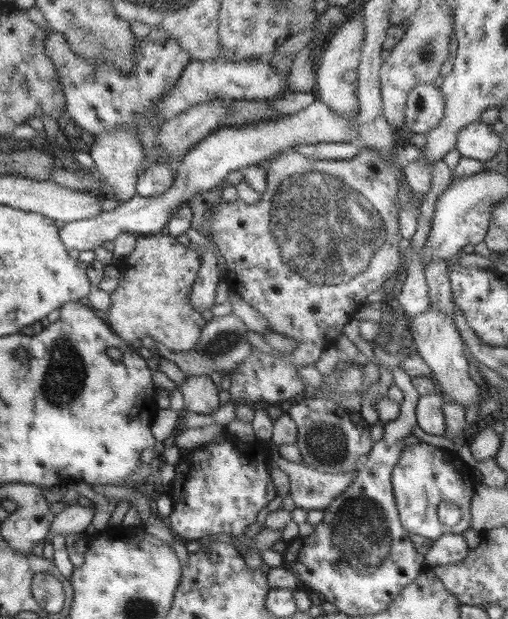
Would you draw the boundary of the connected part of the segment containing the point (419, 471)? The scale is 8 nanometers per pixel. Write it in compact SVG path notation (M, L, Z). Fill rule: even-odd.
M421 441L416 446L406 447L400 455L392 473L392 487L396 508L404 528L412 534L436 541L443 534L463 533L471 528L471 504L474 490L478 484L478 472L466 463L452 449L438 448L433 444ZM448 501L458 504L462 511L460 522L454 526L446 526L440 522L437 513L439 502Z

